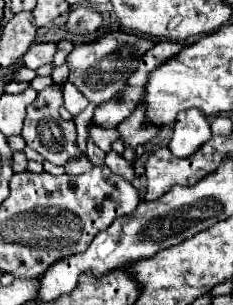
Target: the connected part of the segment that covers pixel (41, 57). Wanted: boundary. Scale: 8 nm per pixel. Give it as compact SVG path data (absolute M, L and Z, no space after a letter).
M33 43L31 49L25 53L23 61L29 69L39 69L47 63L53 61L53 55L57 53L57 45L55 43Z

